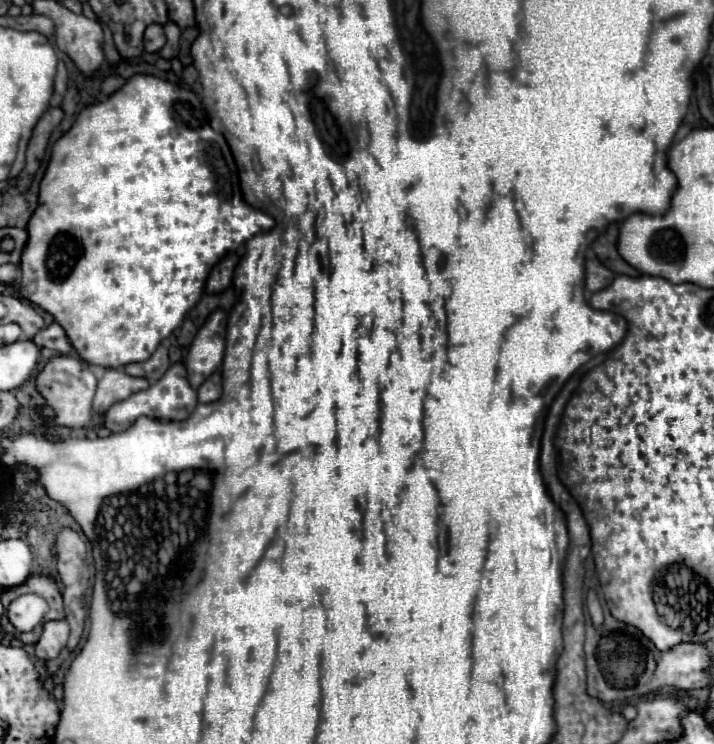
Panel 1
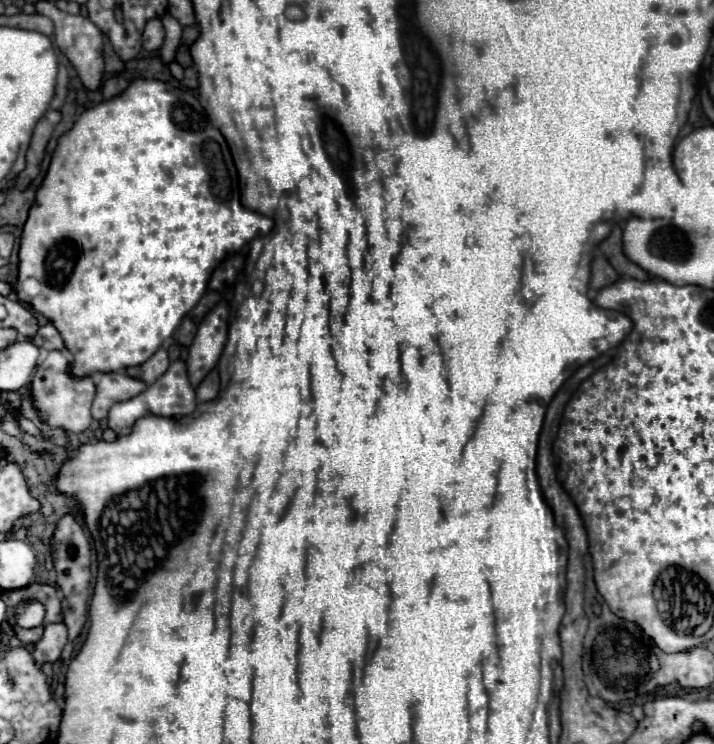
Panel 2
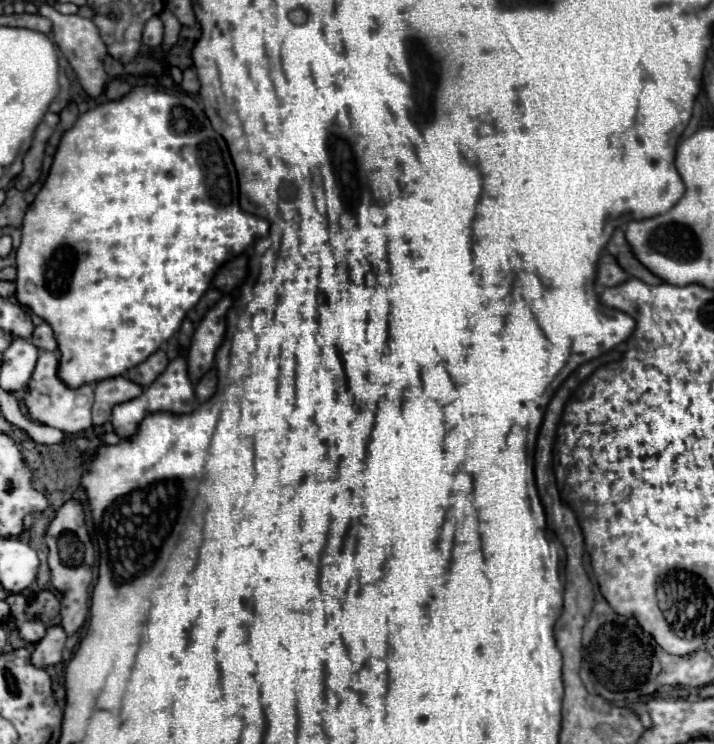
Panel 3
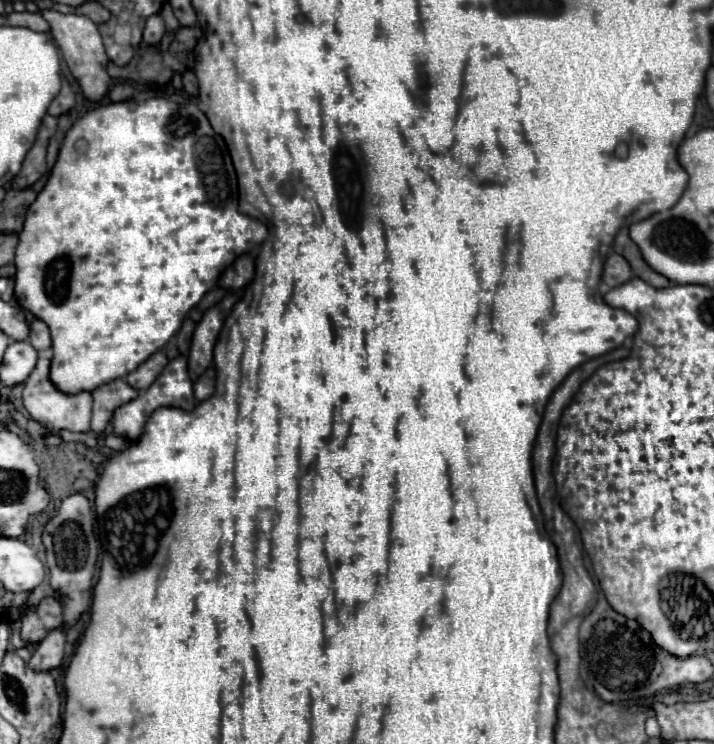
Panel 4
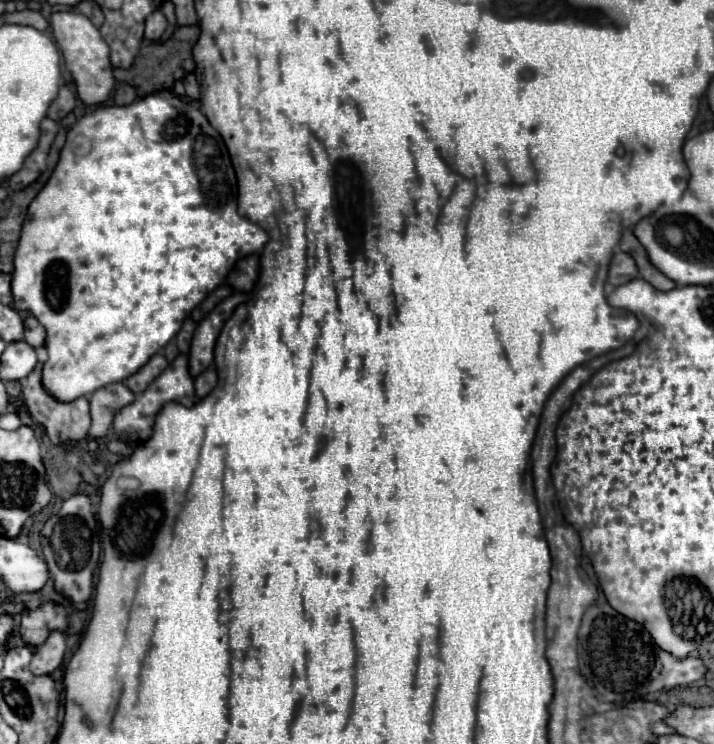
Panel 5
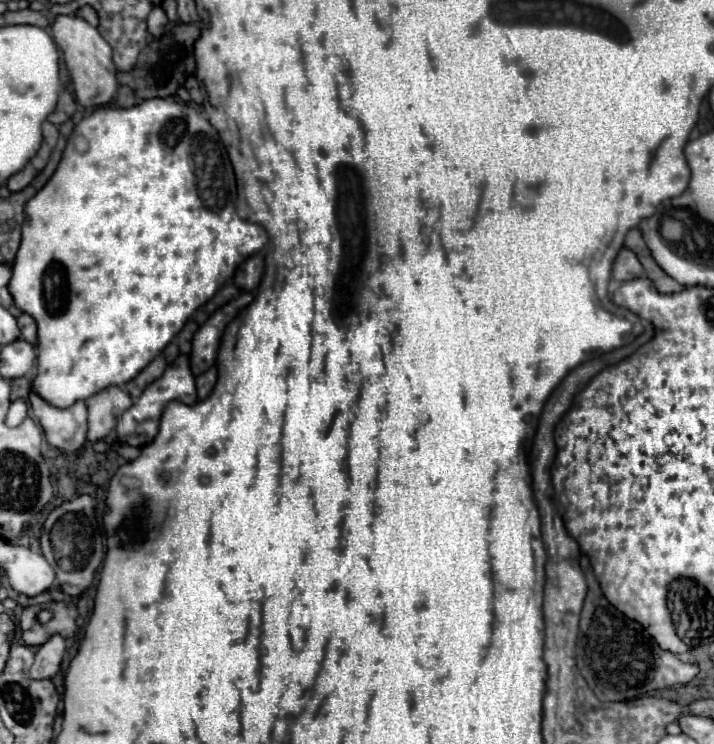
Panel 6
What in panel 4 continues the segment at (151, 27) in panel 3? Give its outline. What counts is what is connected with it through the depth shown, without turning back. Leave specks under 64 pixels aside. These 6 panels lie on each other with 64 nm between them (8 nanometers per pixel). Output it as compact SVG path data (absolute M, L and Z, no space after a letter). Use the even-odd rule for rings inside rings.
M154 14L146 20L146 28L144 28L144 42L146 44L158 44L164 36L164 20Z

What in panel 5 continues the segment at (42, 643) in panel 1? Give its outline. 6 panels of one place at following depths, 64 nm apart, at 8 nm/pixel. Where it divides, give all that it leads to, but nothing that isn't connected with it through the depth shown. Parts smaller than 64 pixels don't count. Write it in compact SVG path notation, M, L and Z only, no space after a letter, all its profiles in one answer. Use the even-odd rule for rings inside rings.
M52 632L48 636L48 640L36 648L30 670L34 676L44 676L44 674L52 674L64 658L64 650L66 650L66 638L62 632Z

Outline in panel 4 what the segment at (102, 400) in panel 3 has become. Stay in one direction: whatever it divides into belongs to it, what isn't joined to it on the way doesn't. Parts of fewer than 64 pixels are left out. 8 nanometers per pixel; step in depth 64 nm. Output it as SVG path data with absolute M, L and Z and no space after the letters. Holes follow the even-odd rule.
M114 380L108 382L92 392L94 398L94 410L92 410L92 430L94 432L104 432L108 422L112 420L112 414L118 406L134 400L138 392L128 386L124 380Z

